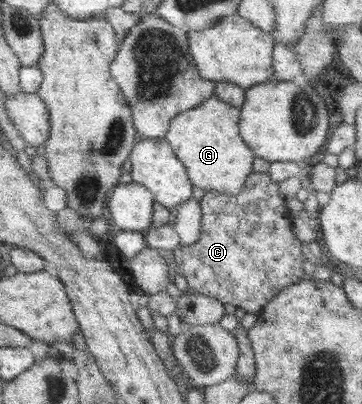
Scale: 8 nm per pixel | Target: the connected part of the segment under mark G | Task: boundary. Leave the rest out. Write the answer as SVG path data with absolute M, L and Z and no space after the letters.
M213 95L199 106L176 115L164 137L187 169L191 183L205 193L216 191L236 195L242 190L246 178L253 173L255 156L239 135L240 114L240 108Z

